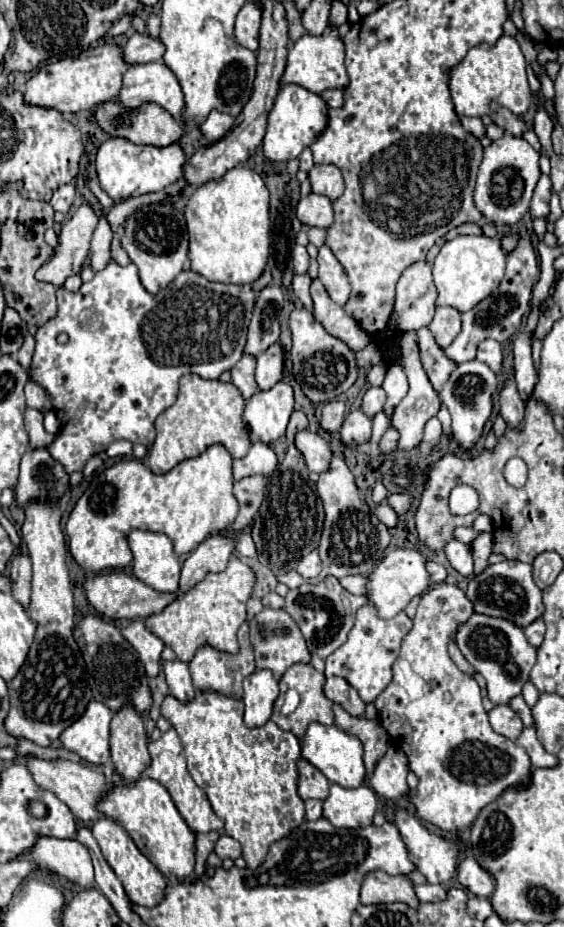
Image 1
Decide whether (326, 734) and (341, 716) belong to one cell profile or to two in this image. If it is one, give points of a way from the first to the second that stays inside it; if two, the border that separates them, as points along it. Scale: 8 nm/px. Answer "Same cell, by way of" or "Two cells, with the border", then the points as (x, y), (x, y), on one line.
Two cells, with the border (334, 724), (336, 724), (340, 729), (346, 731), (346, 733), (351, 733), (352, 735), (358, 737), (360, 743), (362, 743), (363, 762), (368, 777)

